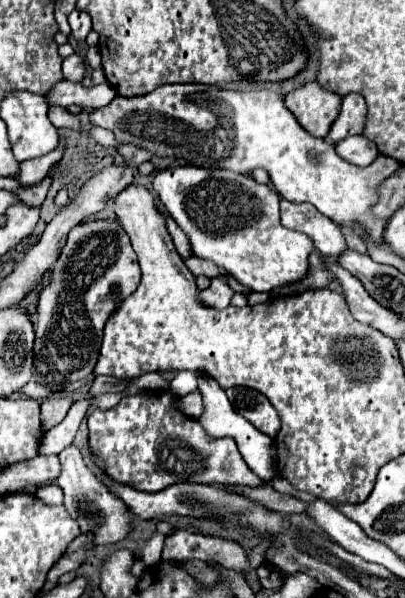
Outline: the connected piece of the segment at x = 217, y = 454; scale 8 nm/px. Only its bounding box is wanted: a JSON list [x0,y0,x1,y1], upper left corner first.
[88,389,264,491]

